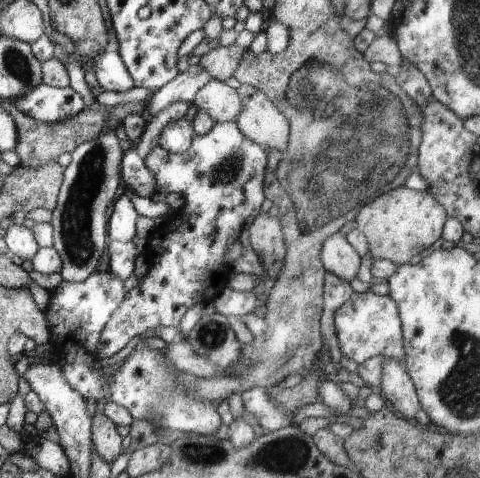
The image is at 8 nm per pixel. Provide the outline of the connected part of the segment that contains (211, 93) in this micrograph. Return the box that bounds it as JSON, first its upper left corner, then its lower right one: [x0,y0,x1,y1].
[192,79,243,123]

